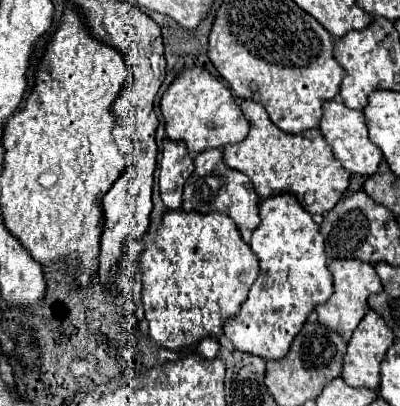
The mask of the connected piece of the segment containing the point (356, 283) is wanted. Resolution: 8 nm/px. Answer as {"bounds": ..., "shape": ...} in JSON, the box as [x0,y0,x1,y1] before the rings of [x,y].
{"bounds":[316,259,382,339],"shape":[[[334,259],[330,263],[330,271],[334,275],[334,293],[324,305],[316,307],[316,315],[322,325],[336,329],[342,337],[348,339],[368,311],[368,297],[372,293],[382,291],[382,281],[374,269],[374,265],[360,261],[360,259]]]}

